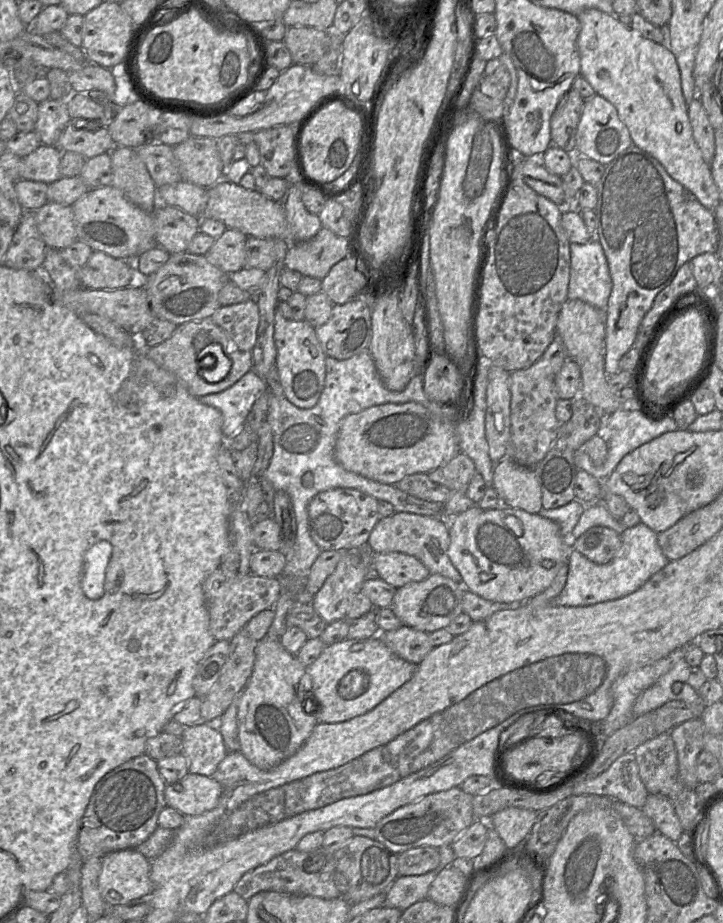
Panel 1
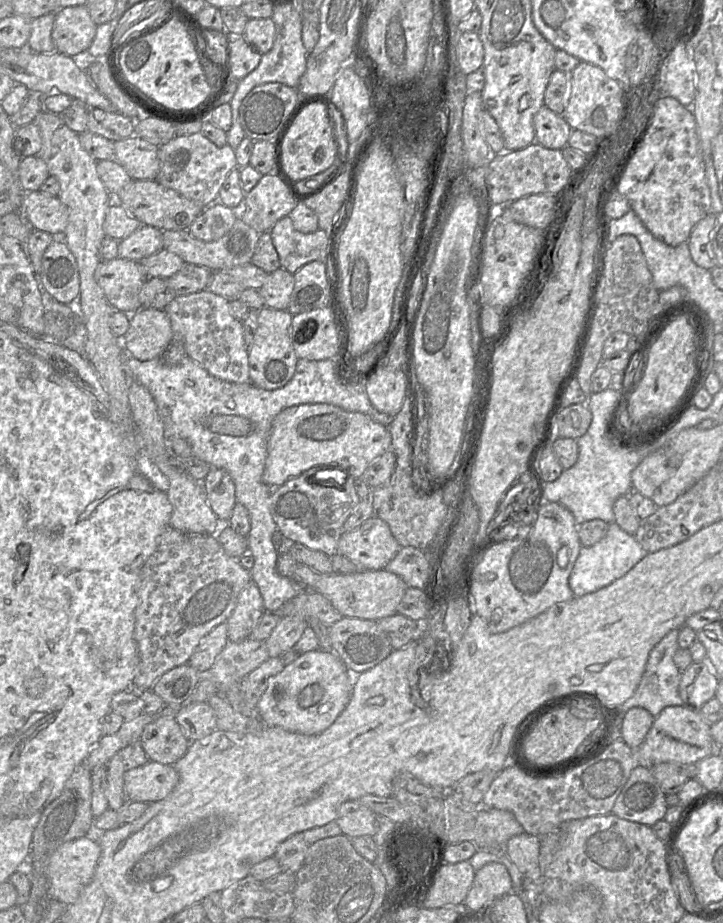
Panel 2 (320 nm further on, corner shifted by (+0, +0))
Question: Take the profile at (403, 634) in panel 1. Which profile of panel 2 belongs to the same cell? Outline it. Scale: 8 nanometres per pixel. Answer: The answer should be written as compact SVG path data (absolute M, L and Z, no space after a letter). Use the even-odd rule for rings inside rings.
M343 617L328 627L333 652L352 674L373 668L393 651L377 621Z

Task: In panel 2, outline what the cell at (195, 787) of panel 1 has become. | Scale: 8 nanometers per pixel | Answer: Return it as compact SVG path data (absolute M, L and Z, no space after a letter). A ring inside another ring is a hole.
M155 761L130 769L124 774L124 791L129 801L152 803L166 798L179 782L172 765Z

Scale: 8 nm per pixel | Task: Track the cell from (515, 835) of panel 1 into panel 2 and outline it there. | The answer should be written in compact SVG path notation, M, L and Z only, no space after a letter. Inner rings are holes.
M524 833L513 836L504 844L504 852L524 878L538 880L542 877L539 867L540 842L537 836Z

